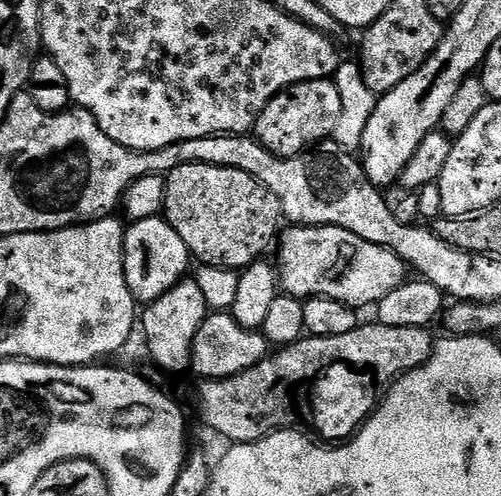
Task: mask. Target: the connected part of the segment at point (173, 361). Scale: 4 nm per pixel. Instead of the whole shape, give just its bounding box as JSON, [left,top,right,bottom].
[140,276,208,374]

